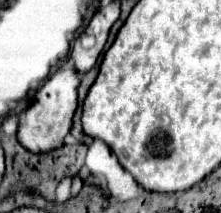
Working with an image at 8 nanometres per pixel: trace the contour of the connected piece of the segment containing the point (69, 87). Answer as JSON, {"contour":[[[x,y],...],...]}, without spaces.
{"contour":[[[66,63],[38,89],[30,107],[26,107],[18,119],[18,141],[26,151],[44,155],[64,145],[64,137],[72,127],[72,115],[78,107],[78,87],[80,75]]]}

